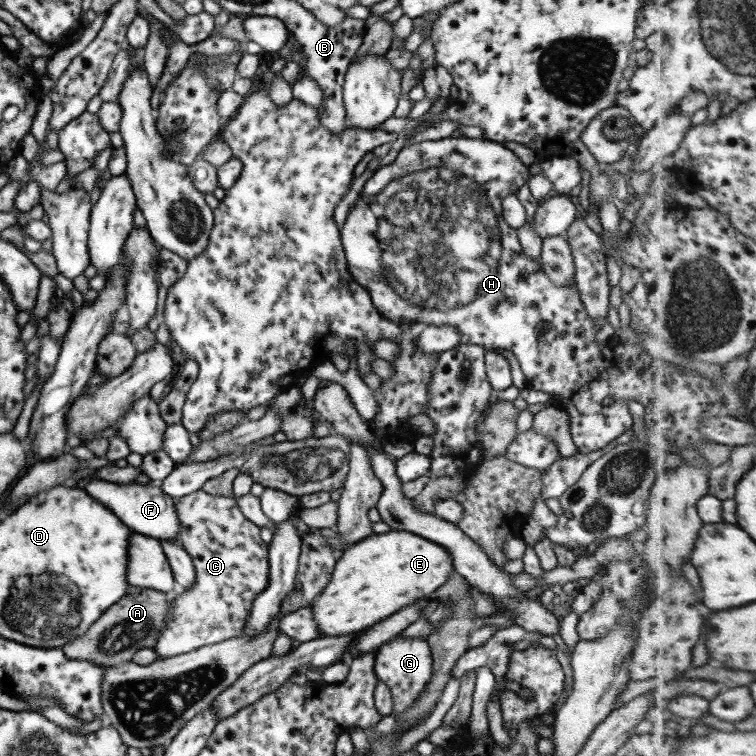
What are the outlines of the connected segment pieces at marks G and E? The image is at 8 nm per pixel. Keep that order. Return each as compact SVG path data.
M395 637L385 641L376 648L372 664L374 676L390 691L393 702L394 717L402 714L425 690L432 674L432 658L429 645L423 637Z
M391 530L365 536L343 550L327 585L308 605L313 610L318 637L345 636L382 621L413 601L430 596L445 584L453 570L447 550L417 534Z

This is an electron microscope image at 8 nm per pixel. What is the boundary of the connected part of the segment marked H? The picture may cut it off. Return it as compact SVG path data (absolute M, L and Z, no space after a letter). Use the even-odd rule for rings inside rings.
M463 135L458 137L447 136L439 140L425 140L407 147L402 147L394 160L376 169L371 177L365 181L363 188L357 196L355 203L350 206L347 218L339 227L339 239L343 240L350 269L355 277L355 282L370 296L372 305L383 318L389 322L423 322L432 326L444 326L447 324L458 335L458 344L476 345L485 350L497 350L503 348L510 350L517 359L524 376L524 386L527 389L545 392L552 397L551 405L557 406L567 414L569 424L569 436L576 446L578 453L588 453L607 446L617 436L623 434L629 428L641 428L642 432L650 437L667 437L678 451L683 448L691 448L693 444L710 442L701 433L701 424L707 418L727 416L725 413L725 394L719 390L714 381L703 378L699 374L685 368L683 363L665 353L653 350L646 342L641 342L630 335L618 334L611 341L598 344L596 333L598 328L593 325L591 317L585 313L583 303L579 298L579 291L575 282L569 285L555 286L548 280L540 266L539 260L532 260L521 249L517 239L516 230L501 220L499 214L500 205L507 196L515 195L516 190L526 184L531 177L527 165L521 163L517 156L502 143L491 142L483 138L474 139ZM611 394L614 402L605 406L603 398Z

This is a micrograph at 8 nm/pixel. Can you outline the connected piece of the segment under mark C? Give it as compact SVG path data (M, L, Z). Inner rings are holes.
M195 490L175 499L175 515L179 521L177 539L185 552L191 557L195 567L195 582L191 588L183 591L171 600L169 620L163 626L153 651L157 658L174 657L198 649L203 645L212 645L233 637L238 637L251 611L253 599L267 585L269 572L268 545L259 536L259 527L240 513L233 498L211 496L203 490Z

